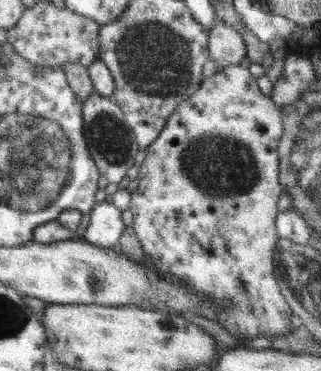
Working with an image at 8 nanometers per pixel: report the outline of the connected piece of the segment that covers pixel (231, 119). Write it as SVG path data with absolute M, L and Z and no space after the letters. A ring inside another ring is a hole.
M244 67L223 70L204 79L199 90L181 102L176 110L170 114L158 138L145 149L146 157L139 167L137 176L138 188L136 188L136 192L132 192L128 208L133 214L131 225L143 246L145 256L150 258L152 266L156 266L159 272L165 272L167 276L185 280L187 286L193 288L198 294L211 296L211 301L208 301L207 305L199 310L200 315L213 320L234 336L243 336L243 338L253 340L259 337L274 338L286 335L289 330L290 316L293 313L277 285L274 274L276 267L275 244L279 239L275 222L279 213L278 199L283 193L279 184L279 154L277 151L277 146L283 135L282 117L280 109L273 103L273 100L260 91L256 80L251 73L244 70ZM215 306L225 308L225 315L215 315Z

